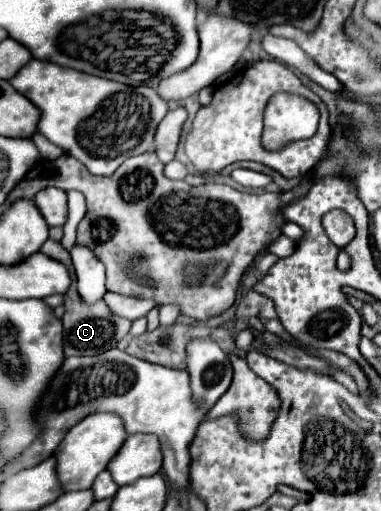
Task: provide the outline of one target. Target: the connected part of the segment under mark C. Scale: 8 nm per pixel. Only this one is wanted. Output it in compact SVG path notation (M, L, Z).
M74 286L66 292L64 306L66 306L66 314L62 322L64 322L64 354L66 356L92 356L92 354L106 352L114 348L128 334L132 326L130 320L112 314L104 300L98 300L96 304L82 302Z

